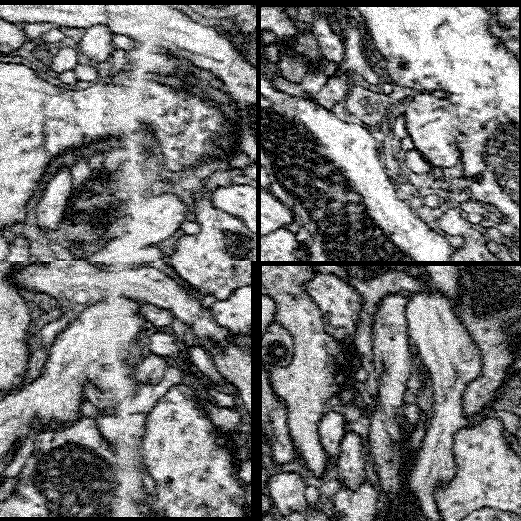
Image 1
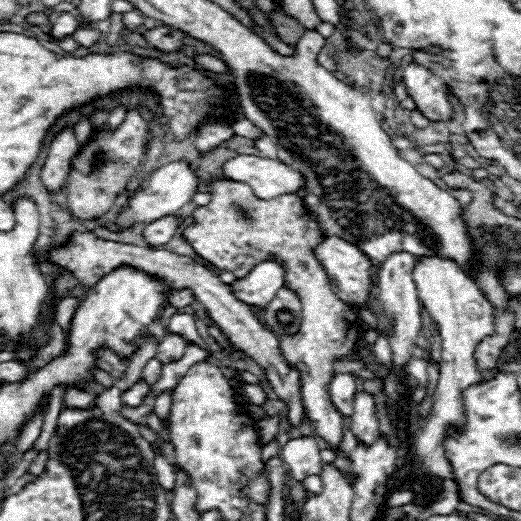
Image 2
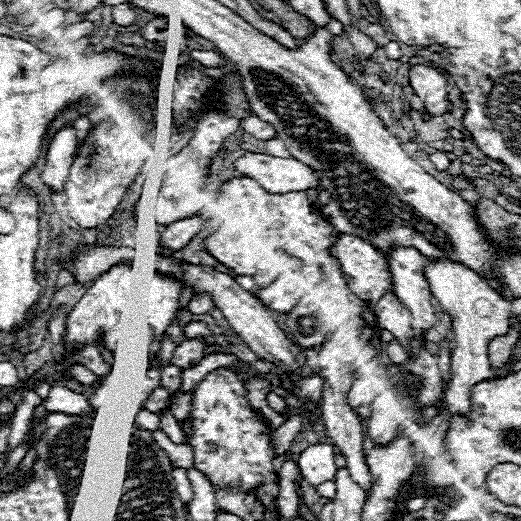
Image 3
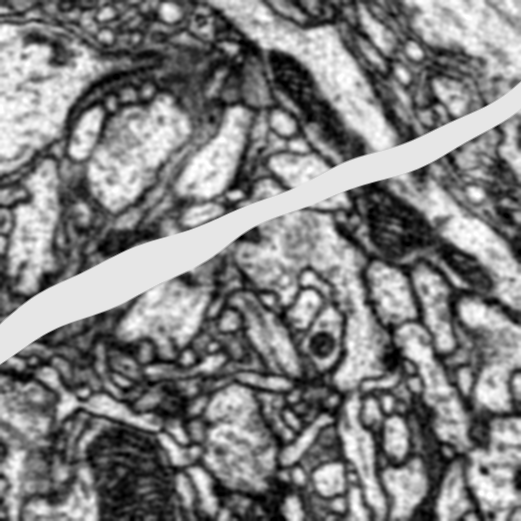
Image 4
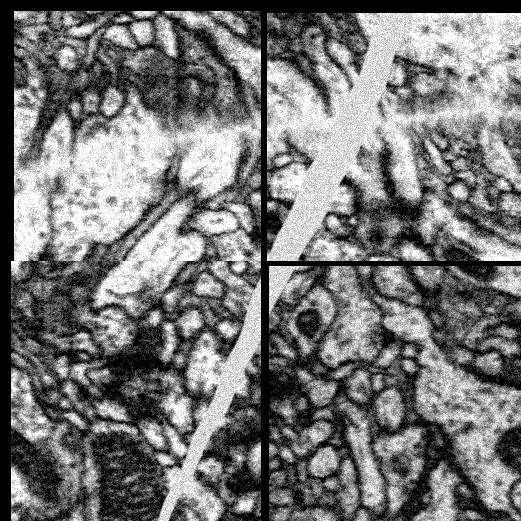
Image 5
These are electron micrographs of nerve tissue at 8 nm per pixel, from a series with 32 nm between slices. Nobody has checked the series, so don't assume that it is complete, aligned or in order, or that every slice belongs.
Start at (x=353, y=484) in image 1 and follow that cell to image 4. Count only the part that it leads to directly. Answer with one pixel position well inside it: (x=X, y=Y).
(x=396, y=436)

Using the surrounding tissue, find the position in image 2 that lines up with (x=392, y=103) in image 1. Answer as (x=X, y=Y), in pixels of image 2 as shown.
(x=390, y=62)

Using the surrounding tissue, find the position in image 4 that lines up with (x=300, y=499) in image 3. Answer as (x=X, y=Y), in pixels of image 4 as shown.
(x=310, y=512)

